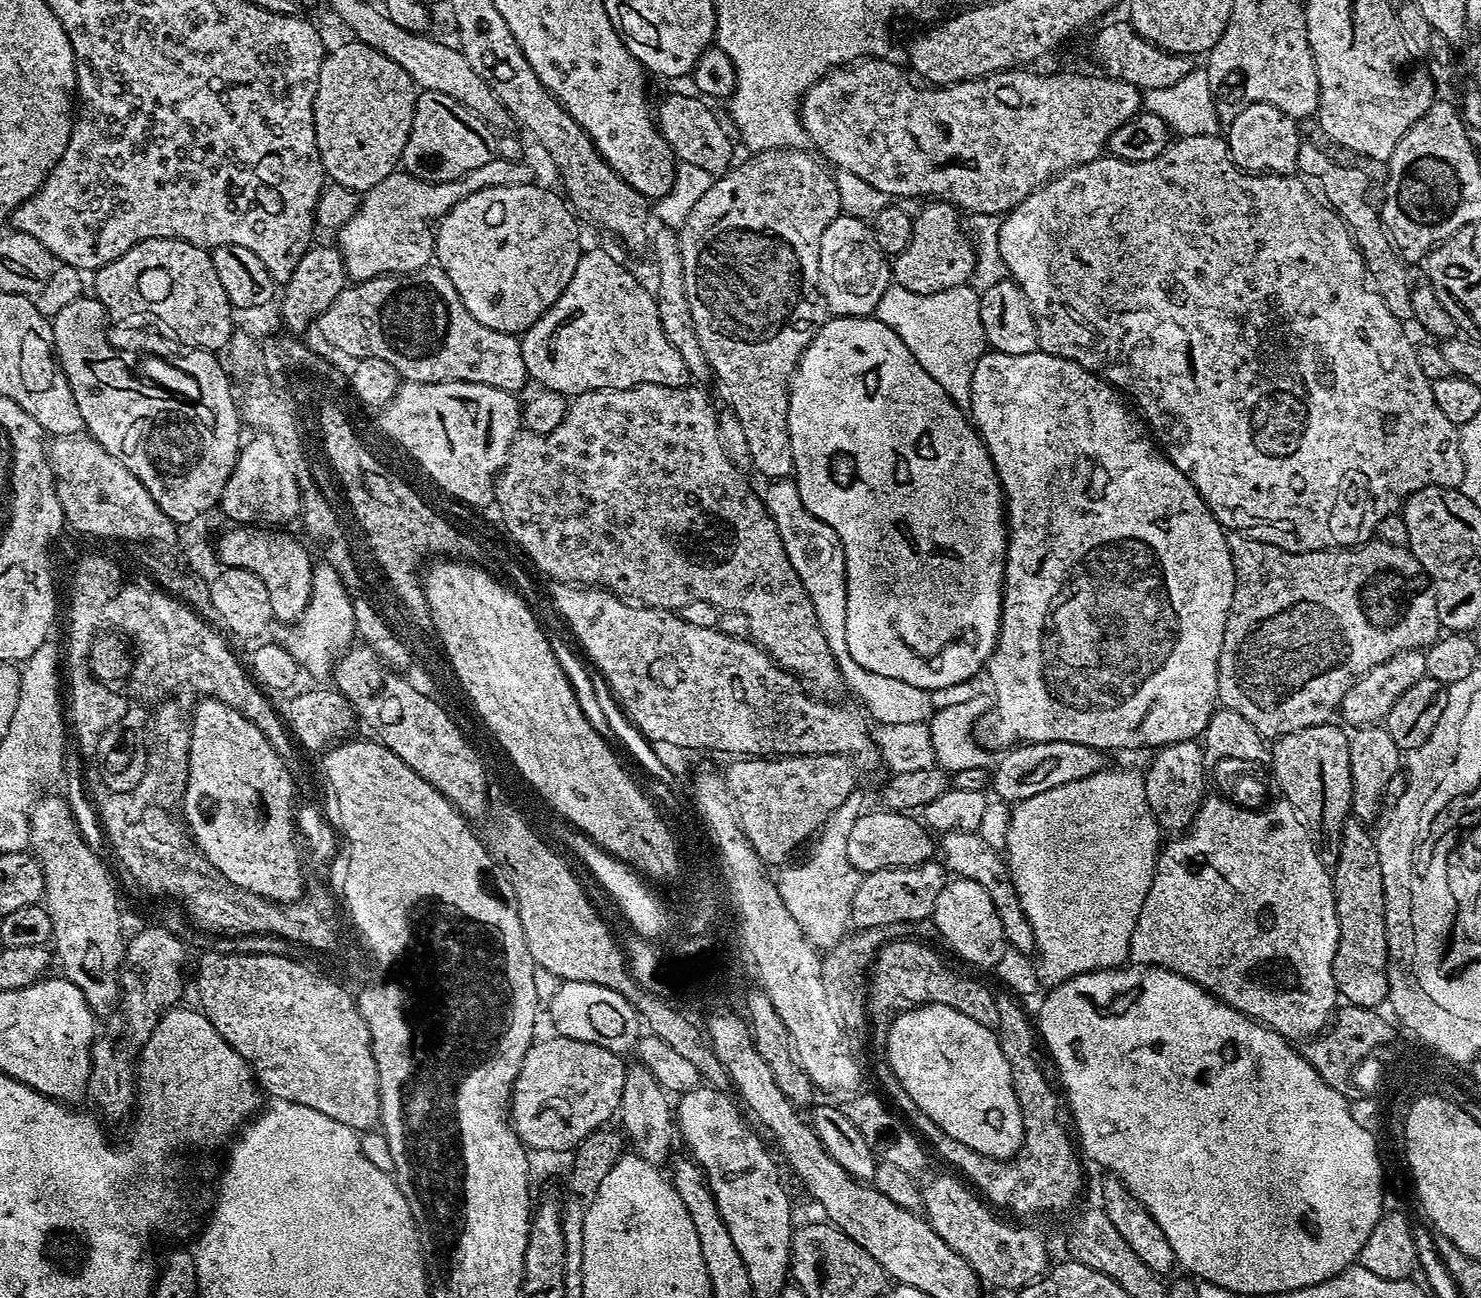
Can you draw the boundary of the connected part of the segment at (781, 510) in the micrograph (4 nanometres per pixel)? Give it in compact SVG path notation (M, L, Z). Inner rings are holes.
M785 478L783 480L773 480L767 485L768 489L762 492L762 499L764 507L768 509L769 514L774 518L774 522L778 526L778 534L782 538L782 546L786 550L786 558L790 558L790 566L794 566L795 573L798 574L799 580L806 588L806 592L810 594L810 600L814 605L815 617L818 618L818 626L821 627L822 636L826 640L826 644L830 648L830 652L834 655L835 664L839 667L839 673L842 674L844 687L851 694L851 692L858 698L860 698L863 706L866 708L865 713L871 717L871 719L877 724L925 724L927 725L936 711L936 704L933 704L931 691L929 689L920 688L914 686L909 680L902 680L898 678L888 678L886 675L882 675L880 672L866 670L864 664L860 664L856 660L856 656L850 654L849 640L848 640L848 582L847 582L847 561L846 553L840 536L834 534L834 530L830 526L826 526L824 520L814 518L814 514L810 514L810 510L806 510L806 506L802 502L802 494L798 494L798 486L795 479Z

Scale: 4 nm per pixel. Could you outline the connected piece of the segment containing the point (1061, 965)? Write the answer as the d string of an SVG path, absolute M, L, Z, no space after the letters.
M1105 770L1090 778L1082 778L1078 782L1066 782L1066 786L1058 786L1054 790L1046 790L1046 794L1034 794L1034 798L1026 798L1026 802L1012 808L1010 818L1010 834L1006 838L1006 859L1008 870L1016 887L1018 898L1022 902L1022 910L1034 930L1036 939L1035 955L1040 956L1035 965L1037 978L1045 989L1087 972L1097 972L1103 968L1119 968L1129 959L1130 938L1134 934L1134 926L1138 922L1138 914L1142 910L1142 902L1146 902L1146 894L1152 885L1152 876L1156 872L1156 858L1162 847L1162 829L1157 824L1150 806L1146 802L1143 775L1136 772L1111 772Z

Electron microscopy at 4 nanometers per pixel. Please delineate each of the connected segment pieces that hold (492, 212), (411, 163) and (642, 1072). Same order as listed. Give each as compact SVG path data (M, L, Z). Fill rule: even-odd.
M535 183L505 184L505 188L481 187L445 213L436 228L434 260L450 278L466 310L470 310L472 317L482 322L482 326L520 334L540 315L544 316L562 290L566 290L578 266L582 245L576 241L577 217L561 197L560 201L554 193L536 188Z
M421 91L416 98L416 109L412 115L410 134L406 138L406 146L400 155L400 164L402 165L403 171L416 179L428 180L430 183L438 183L442 177L468 178L476 174L472 172L486 167L491 160L494 160L498 136L497 133L492 133L484 125L484 120L479 116L480 114L477 109L462 106L462 102L450 98L450 94Z
M640 1065L627 1069L618 1111L619 1119L622 1118L624 1126L622 1130L629 1140L631 1149L644 1161L648 1161L656 1167L664 1165L663 1163L672 1150L674 1138L676 1140L674 1112L668 1099L670 1098L667 1091L661 1087L650 1070Z

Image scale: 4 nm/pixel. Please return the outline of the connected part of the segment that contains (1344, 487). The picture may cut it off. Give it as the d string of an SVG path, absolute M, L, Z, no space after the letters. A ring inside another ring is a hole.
M1219 135L1180 136L1173 139L1169 143L1168 149L1162 154L1158 154L1158 158L1150 158L1146 162L1130 162L1117 156L1101 154L1095 160L1079 164L1070 170L1061 172L1059 176L1049 178L1041 188L1035 188L1024 201L1003 217L1001 230L998 234L998 252L1007 275L1020 287L1030 306L1032 317L1036 323L1036 343L1039 351L1061 356L1067 360L1073 360L1076 364L1081 364L1086 371L1096 373L1101 380L1107 380L1113 388L1130 398L1131 403L1138 409L1139 415L1143 417L1149 429L1154 433L1164 455L1168 457L1170 462L1174 462L1174 466L1178 466L1178 470L1182 470L1182 474L1186 474L1186 478L1190 478L1190 482L1196 487L1198 494L1214 514L1214 518L1225 530L1242 532L1250 538L1273 544L1287 552L1322 552L1350 548L1361 537L1371 537L1376 531L1378 522L1382 522L1382 518L1393 515L1409 496L1413 496L1415 492L1426 486L1437 484L1438 462L1442 462L1440 452L1442 452L1444 432L1452 432L1458 426L1454 422L1450 422L1450 418L1446 418L1446 414L1442 414L1442 410L1438 410L1438 402L1434 402L1432 381L1426 378L1426 374L1422 374L1422 366L1418 366L1417 345L1412 344L1411 338L1404 333L1405 325L1396 320L1394 314L1390 314L1390 310L1386 310L1386 302L1382 302L1375 287L1369 286L1368 268L1364 265L1360 249L1352 241L1352 232L1344 225L1343 218L1330 206L1327 210L1322 210L1320 218L1312 218L1312 212L1302 214L1298 206L1304 206L1304 204L1286 204L1286 186L1284 188L1278 186L1278 176L1246 172L1244 169L1236 167L1236 163L1228 154L1227 139L1221 138ZM1282 216L1286 218L1286 224L1278 224L1276 218L1282 218Z

